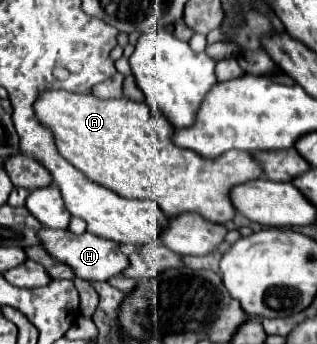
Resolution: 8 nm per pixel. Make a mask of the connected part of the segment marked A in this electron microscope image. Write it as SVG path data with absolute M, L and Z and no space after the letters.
M47 90L39 94L35 102L35 114L37 118L53 128L55 144L59 154L71 162L75 168L79 168L89 180L107 186L113 192L119 192L123 198L133 200L153 200L161 206L167 218L179 214L179 212L197 212L205 220L225 224L235 218L237 210L231 202L231 188L237 184L245 184L251 180L257 180L263 176L263 168L249 152L231 150L215 160L201 158L199 154L179 148L173 144L175 128L163 114L153 114L147 104L133 102L129 98L117 98L117 100L101 100L91 94L73 94L65 90Z

